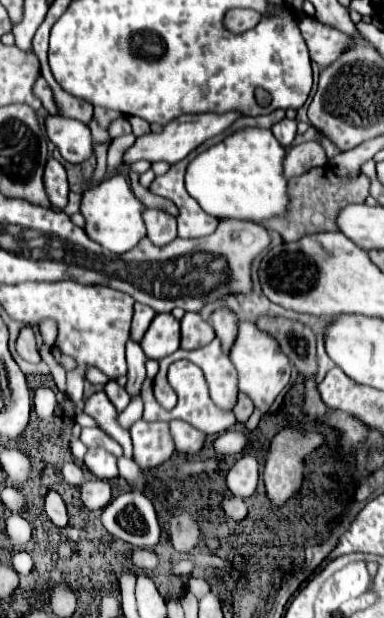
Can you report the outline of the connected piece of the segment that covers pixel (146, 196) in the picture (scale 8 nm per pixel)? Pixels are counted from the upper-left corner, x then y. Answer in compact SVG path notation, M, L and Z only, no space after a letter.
M135 171L129 173L129 179L131 179L131 189L133 189L133 193L135 193L147 207L151 207L151 209L161 209L161 211L167 211L167 213L171 213L171 215L177 215L177 207L171 205L169 199L159 197L159 195L155 195L155 193L151 193L149 189L145 189L145 187L139 183L139 175L137 175Z

